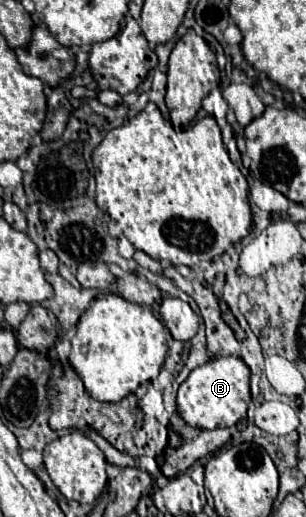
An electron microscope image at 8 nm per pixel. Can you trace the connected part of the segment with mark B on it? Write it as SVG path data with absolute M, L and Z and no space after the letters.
M213 357L205 365L195 367L189 377L181 383L177 391L177 413L181 419L195 429L217 429L217 427L231 427L237 425L241 419L247 417L247 403L249 403L249 369L239 357Z

